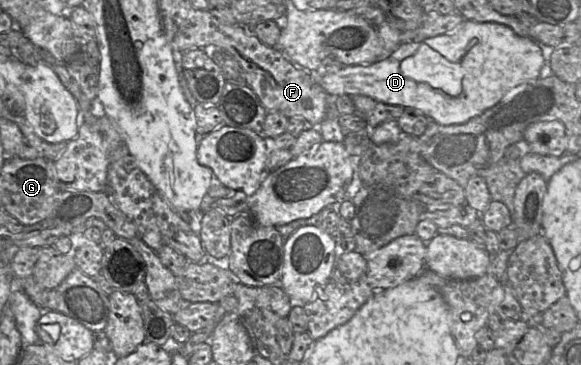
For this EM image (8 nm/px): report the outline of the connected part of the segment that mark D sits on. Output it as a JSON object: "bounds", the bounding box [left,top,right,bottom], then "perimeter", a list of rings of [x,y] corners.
{"bounds":[309,20,544,126],"perimeter":[[[463,20],[451,33],[422,42],[402,43],[390,55],[372,64],[323,64],[309,73],[329,96],[367,96],[387,105],[418,110],[429,120],[448,126],[468,122],[496,105],[508,92],[534,82],[544,66],[542,50],[531,37],[521,37],[499,23]]]}

